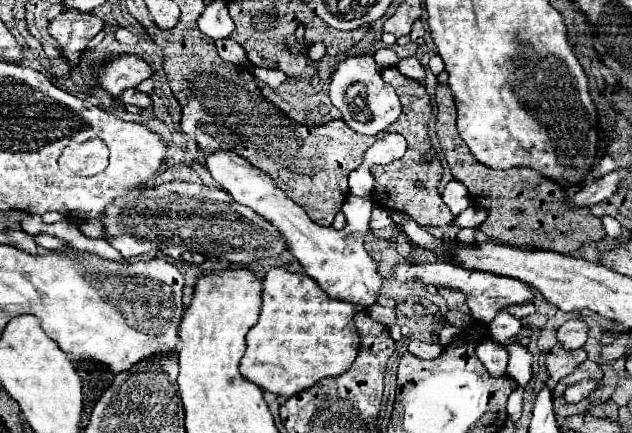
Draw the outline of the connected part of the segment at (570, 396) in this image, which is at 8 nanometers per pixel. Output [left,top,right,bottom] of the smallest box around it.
[564,381,602,403]

